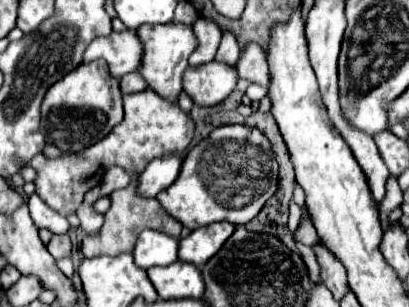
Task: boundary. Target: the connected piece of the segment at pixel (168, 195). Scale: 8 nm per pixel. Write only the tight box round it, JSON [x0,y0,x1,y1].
[156,124,278,230]

